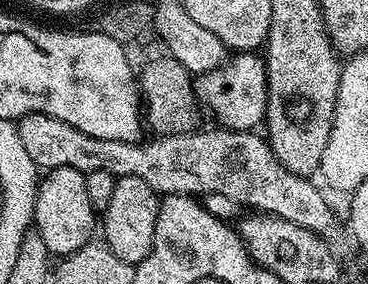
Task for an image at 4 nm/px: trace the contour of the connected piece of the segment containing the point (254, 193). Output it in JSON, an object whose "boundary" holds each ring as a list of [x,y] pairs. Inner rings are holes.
{"boundary":[[[29,113],[17,122],[23,148],[27,155],[31,155],[38,170],[48,171],[66,165],[83,174],[107,171],[116,178],[143,179],[143,183],[158,195],[227,195],[227,199],[235,199],[235,203],[242,207],[290,221],[295,227],[307,227],[307,231],[319,234],[338,254],[344,255],[348,251],[350,242],[342,218],[341,221],[337,218],[336,211],[325,202],[324,195],[312,185],[309,177],[292,174],[276,158],[268,140],[260,132],[212,128],[202,133],[176,133],[173,137],[142,143],[95,139],[71,127],[71,123],[63,123],[63,119],[55,119],[46,113]]]}

